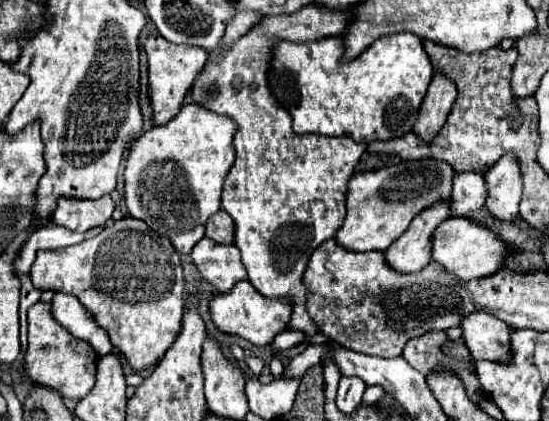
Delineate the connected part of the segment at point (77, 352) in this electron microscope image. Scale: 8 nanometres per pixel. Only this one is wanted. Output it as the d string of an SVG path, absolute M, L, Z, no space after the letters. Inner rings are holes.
M37 302L27 310L29 318L29 346L25 352L25 370L23 380L31 386L47 386L61 394L61 398L81 400L95 382L97 370L97 356L85 342L77 342L65 334L65 328L59 326L53 316L49 314L47 302Z

